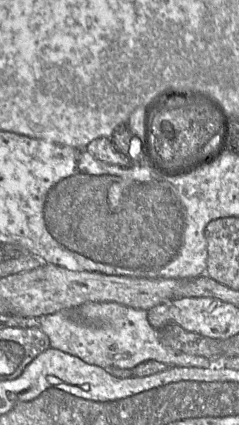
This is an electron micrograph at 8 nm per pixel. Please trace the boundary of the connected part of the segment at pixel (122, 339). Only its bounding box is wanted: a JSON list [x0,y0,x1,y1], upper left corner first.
[39,302,209,369]

